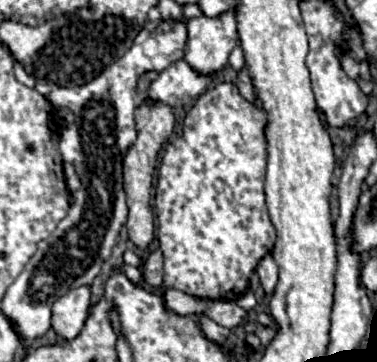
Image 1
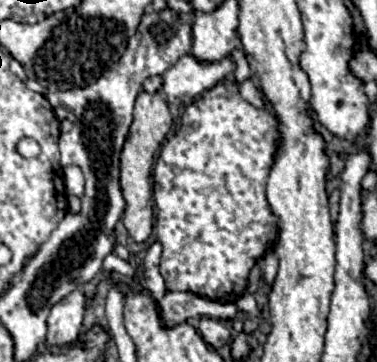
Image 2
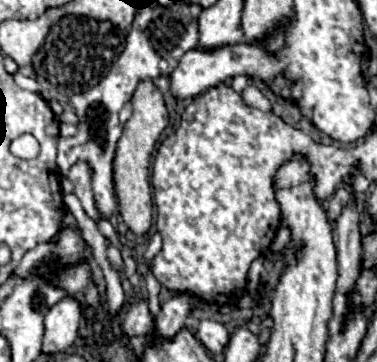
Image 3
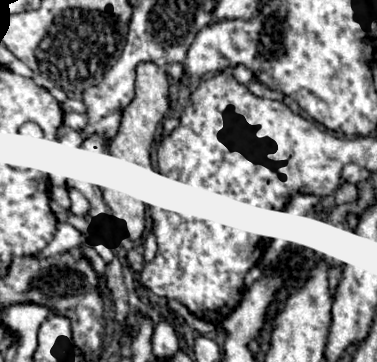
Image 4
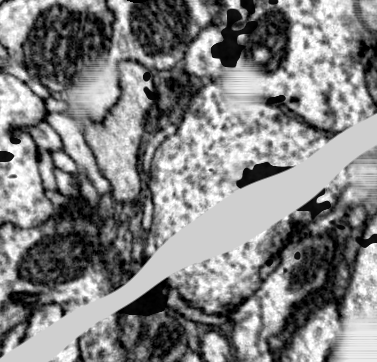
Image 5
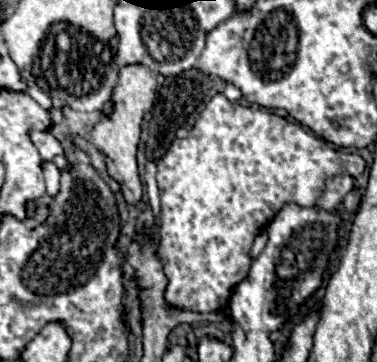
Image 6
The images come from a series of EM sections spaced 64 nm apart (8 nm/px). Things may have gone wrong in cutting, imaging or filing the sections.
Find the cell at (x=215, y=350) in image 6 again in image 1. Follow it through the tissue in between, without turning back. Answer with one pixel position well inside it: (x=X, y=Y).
(x=217, y=333)

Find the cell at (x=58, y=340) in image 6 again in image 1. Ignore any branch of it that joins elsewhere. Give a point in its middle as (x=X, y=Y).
(x=70, y=313)

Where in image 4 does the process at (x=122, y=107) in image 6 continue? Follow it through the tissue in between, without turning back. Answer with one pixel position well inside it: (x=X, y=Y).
(x=129, y=153)

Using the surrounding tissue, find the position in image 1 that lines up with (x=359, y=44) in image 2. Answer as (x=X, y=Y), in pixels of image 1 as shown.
(x=359, y=44)

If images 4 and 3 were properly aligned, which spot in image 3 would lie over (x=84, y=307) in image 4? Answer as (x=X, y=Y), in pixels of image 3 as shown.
(x=88, y=298)

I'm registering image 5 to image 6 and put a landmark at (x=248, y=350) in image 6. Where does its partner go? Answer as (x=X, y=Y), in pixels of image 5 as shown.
(x=253, y=356)

